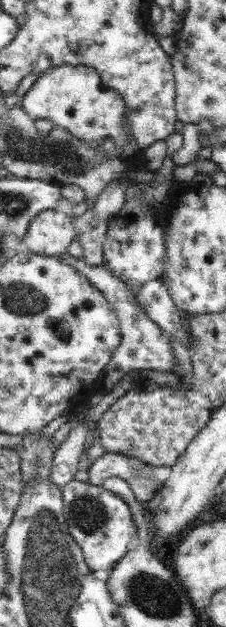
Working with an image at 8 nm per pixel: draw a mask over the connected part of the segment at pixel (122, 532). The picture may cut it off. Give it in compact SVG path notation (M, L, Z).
M83 475L62 489L66 524L76 543L82 548L85 562L91 571L111 570L128 551L137 534L129 506L117 494L102 486L90 484Z

